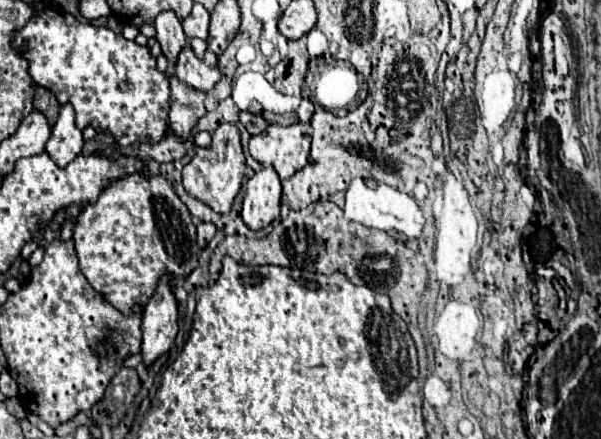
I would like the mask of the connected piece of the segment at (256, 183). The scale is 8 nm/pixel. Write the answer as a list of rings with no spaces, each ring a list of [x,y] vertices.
[[[263,168],[247,180],[241,217],[251,230],[261,230],[279,218],[281,182],[273,168]]]

